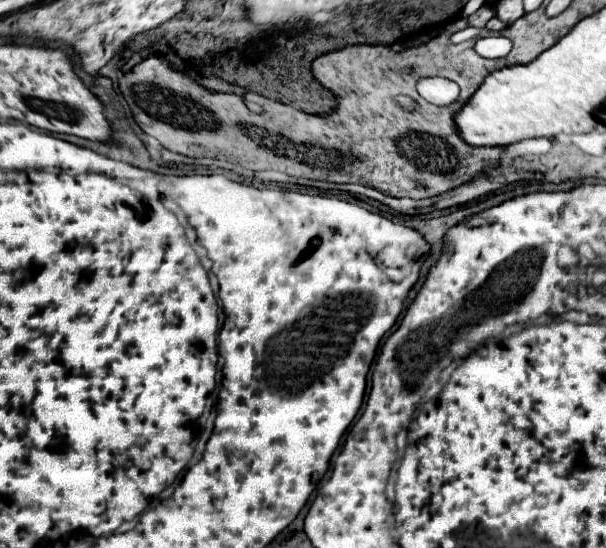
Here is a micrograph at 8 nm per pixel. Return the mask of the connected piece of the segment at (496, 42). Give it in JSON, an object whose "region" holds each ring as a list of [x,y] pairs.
{"region":[[[486,36],[476,40],[476,52],[482,58],[502,58],[510,52],[512,42],[504,36]]]}

